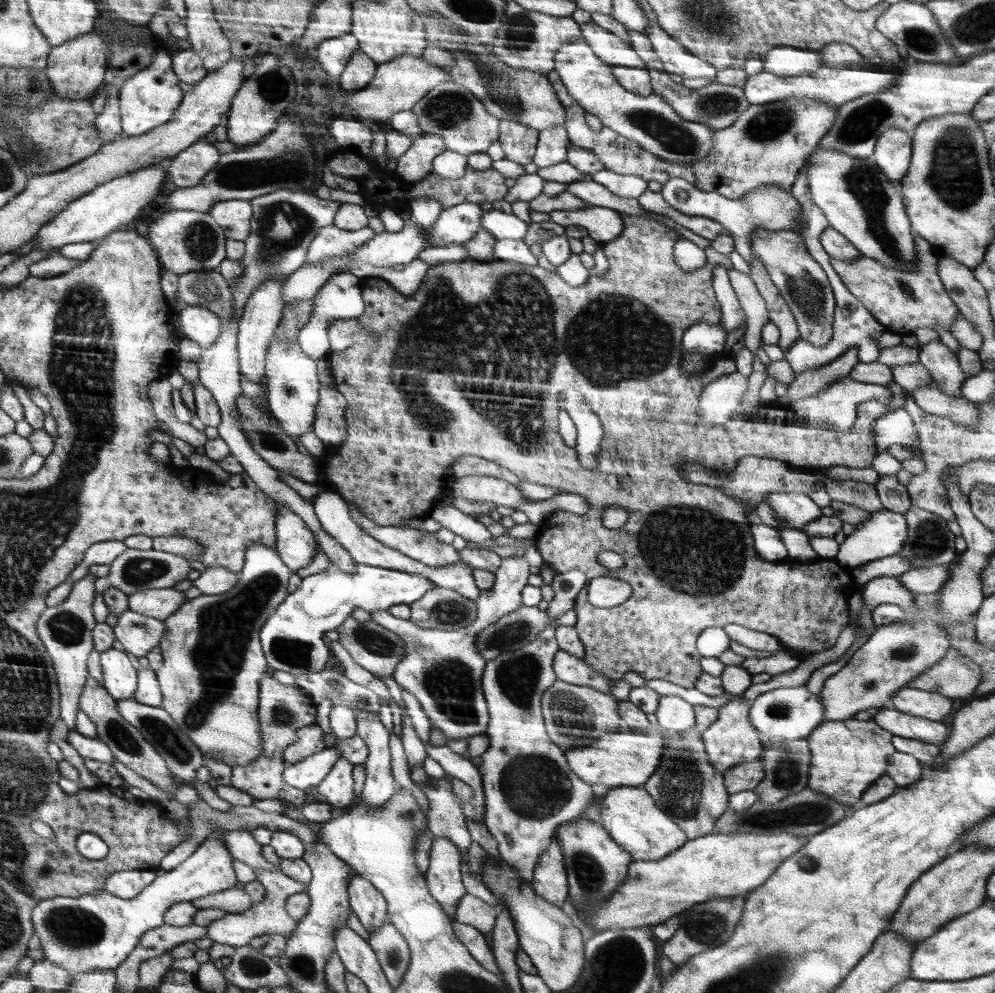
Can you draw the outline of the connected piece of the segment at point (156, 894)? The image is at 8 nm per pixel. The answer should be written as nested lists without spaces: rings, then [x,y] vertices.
[[[219,828],[215,832],[208,833],[208,839],[184,864],[173,871],[167,871],[160,875],[140,893],[140,896],[137,896],[138,898],[126,900],[126,898],[120,898],[121,896],[116,896],[104,889],[92,895],[82,895],[80,898],[74,896],[57,897],[40,903],[33,911],[33,921],[37,932],[36,937],[41,940],[41,945],[46,951],[46,959],[66,967],[72,976],[97,970],[117,970],[137,949],[137,946],[141,944],[142,937],[149,930],[165,925],[166,913],[170,911],[172,906],[183,901],[198,900],[206,895],[234,888],[238,884],[238,874],[234,868],[236,858],[230,852],[225,841],[225,834],[228,831],[230,830]]]

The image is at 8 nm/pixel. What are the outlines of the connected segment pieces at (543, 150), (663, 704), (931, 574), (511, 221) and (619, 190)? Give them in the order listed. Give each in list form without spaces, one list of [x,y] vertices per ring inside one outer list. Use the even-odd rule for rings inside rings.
[[[555,124],[551,128],[540,130],[532,164],[540,170],[566,161],[568,144],[569,139],[564,124]]]
[[[675,695],[660,698],[656,716],[657,726],[666,733],[679,735],[696,725],[696,708]]]
[[[957,558],[942,566],[932,568],[912,568],[903,575],[896,576],[899,581],[913,594],[932,594],[939,591],[947,583],[951,573],[951,566]]]
[[[488,206],[482,216],[482,229],[490,231],[497,240],[507,238],[522,239],[530,226],[515,216],[513,213],[501,212]]]
[[[607,169],[592,176],[593,181],[606,186],[612,194],[620,198],[637,199],[647,190],[647,181],[640,176],[620,175]]]

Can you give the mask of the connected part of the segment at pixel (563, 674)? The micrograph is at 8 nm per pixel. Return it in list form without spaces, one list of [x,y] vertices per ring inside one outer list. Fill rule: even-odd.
[[[560,651],[557,654],[556,661],[553,664],[553,671],[557,675],[557,680],[574,684],[577,686],[590,686],[598,691],[610,693],[613,678],[600,676],[592,667],[586,665],[584,659],[580,659],[566,651]]]

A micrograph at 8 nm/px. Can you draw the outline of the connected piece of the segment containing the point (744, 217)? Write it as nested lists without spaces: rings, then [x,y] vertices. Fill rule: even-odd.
[[[674,178],[664,183],[660,194],[664,200],[670,204],[670,207],[682,215],[700,216],[718,222],[722,228],[728,229],[735,242],[735,249],[742,256],[744,261],[752,263],[752,234],[756,229],[768,230],[794,230],[800,229],[800,205],[798,200],[793,197],[791,191],[784,191],[768,185],[754,189],[752,193],[743,196],[740,200],[726,198],[714,192],[705,192],[688,183],[685,179]]]

